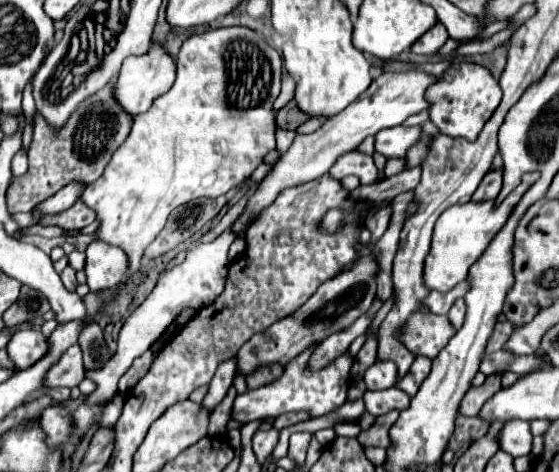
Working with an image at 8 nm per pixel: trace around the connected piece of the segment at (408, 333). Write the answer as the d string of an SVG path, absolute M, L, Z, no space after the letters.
M418 311L416 315L412 315L400 337L402 343L408 345L414 355L426 355L434 359L440 353L440 349L444 349L452 333L454 329L448 317L424 315L422 311Z

